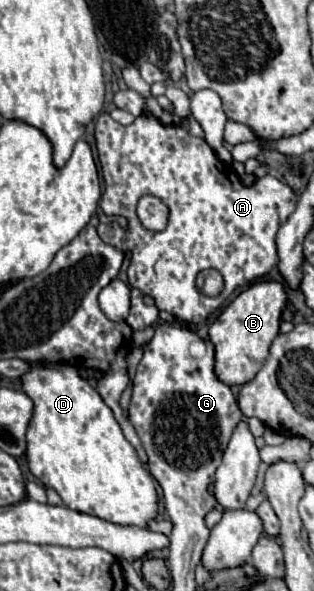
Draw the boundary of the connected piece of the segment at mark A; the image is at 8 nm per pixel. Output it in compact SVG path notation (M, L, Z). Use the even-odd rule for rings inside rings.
M102 113L96 121L96 147L106 185L100 199L100 207L106 215L126 217L130 225L130 229L122 229L116 223L98 225L98 235L102 237L102 241L114 245L116 249L132 253L128 281L144 295L152 295L160 311L168 311L180 321L202 323L210 313L220 309L238 287L254 283L278 263L278 249L274 245L274 237L280 225L292 215L298 201L294 191L286 183L278 181L272 175L264 175L254 185L244 185L234 167L220 161L204 139L192 137L180 125L162 125L148 113L144 113L132 125L126 127L116 123L108 113ZM146 193L166 201L172 211L168 227L160 233L144 229L136 217L136 203ZM202 269L218 269L222 273L226 285L220 297L206 297L196 289L194 279Z

